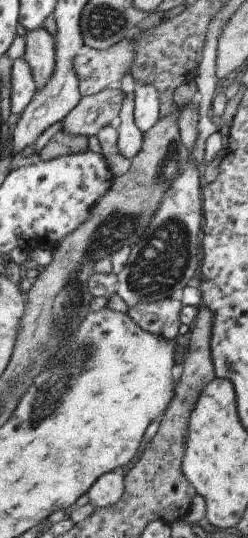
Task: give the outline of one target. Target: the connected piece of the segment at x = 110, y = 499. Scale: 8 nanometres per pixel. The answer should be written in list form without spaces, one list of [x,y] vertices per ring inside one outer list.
[[[120,468],[105,473],[88,491],[89,502],[93,504],[95,508],[115,505],[125,493],[125,476]]]

